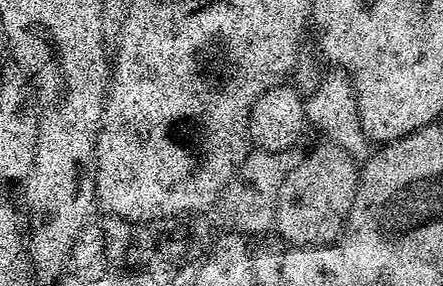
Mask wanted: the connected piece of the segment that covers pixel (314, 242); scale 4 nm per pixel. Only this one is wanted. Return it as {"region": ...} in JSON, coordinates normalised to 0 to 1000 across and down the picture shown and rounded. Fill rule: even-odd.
{"region":[[[727,503],[700,552],[682,549],[673,563],[666,601],[648,615],[625,689],[625,783],[623,815],[643,836],[646,850],[670,867],[734,867],[758,850],[788,766],[792,727],[801,713],[806,643],[810,633],[810,580],[788,552],[783,531],[770,528],[761,510]]]}

